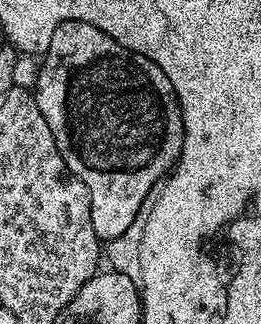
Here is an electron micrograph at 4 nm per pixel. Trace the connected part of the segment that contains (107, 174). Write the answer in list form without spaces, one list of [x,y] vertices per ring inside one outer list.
[[[63,22],[50,36],[50,44],[47,50],[43,51],[43,58],[44,63],[40,66],[40,75],[36,78],[36,86],[34,85],[38,108],[42,112],[42,116],[46,116],[46,124],[50,124],[50,132],[54,132],[58,152],[65,164],[68,165],[69,172],[81,178],[90,192],[90,204],[92,205],[90,220],[94,224],[94,232],[101,240],[122,236],[122,232],[126,232],[126,228],[130,228],[130,224],[134,224],[134,220],[140,215],[140,209],[144,206],[146,196],[161,185],[162,179],[180,158],[184,143],[184,121],[180,115],[180,105],[176,99],[174,88],[170,84],[166,72],[162,72],[162,68],[158,68],[158,64],[154,64],[154,60],[150,60],[145,54],[127,50],[125,46],[118,44],[118,40],[106,36],[106,32],[102,32],[102,28],[94,28],[94,24]]]

